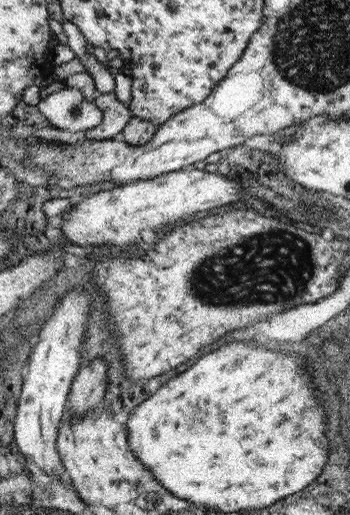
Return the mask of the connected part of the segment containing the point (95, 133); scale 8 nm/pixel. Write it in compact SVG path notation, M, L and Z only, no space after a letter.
M112 92L95 95L92 100L97 108L100 108L101 122L84 132L88 140L107 140L121 132L131 117L127 104L116 99Z

